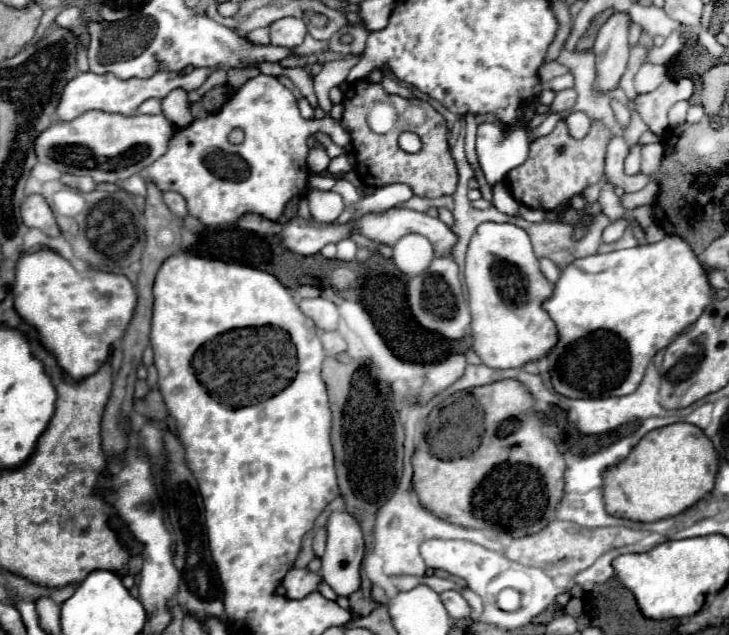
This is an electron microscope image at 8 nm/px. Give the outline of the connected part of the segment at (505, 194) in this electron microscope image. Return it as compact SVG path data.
M499 182L493 186L493 204L499 212L511 214L511 216L515 216L519 210L519 202L513 198L513 194L509 192L505 182Z

